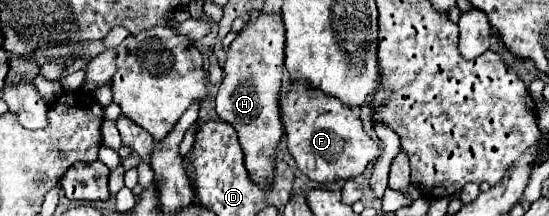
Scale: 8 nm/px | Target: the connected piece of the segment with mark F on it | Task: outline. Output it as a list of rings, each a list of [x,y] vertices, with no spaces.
[[[283,80],[279,110],[285,124],[287,148],[299,170],[315,182],[335,182],[359,176],[379,156],[379,146],[365,134],[359,116],[341,100],[311,88],[305,80]]]

